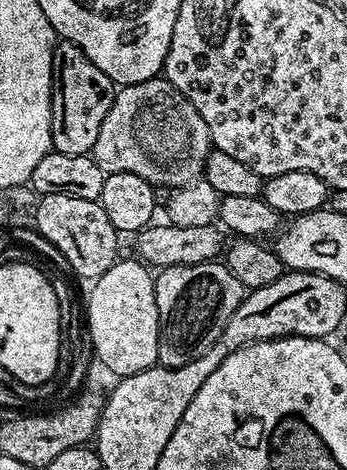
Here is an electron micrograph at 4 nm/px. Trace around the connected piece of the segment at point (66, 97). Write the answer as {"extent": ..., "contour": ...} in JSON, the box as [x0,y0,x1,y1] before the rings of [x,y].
{"extent":[51,43,117,154],"contour":[[[56,43],[51,63],[51,147],[61,154],[90,153],[101,122],[115,101],[117,85],[75,44]]]}

